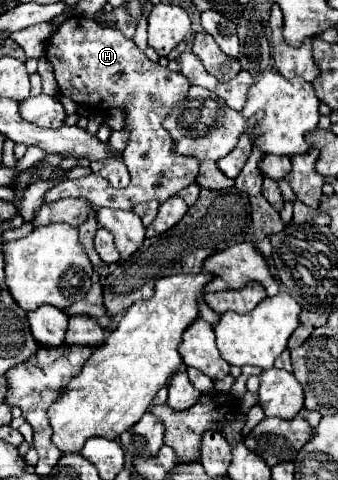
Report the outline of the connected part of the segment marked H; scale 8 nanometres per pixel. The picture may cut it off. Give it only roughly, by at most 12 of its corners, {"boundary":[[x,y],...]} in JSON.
{"boundary":[[71,16],[47,44],[63,96],[123,108],[131,184],[91,173],[45,202],[165,202],[195,182],[161,128],[189,80],[117,28]]}

